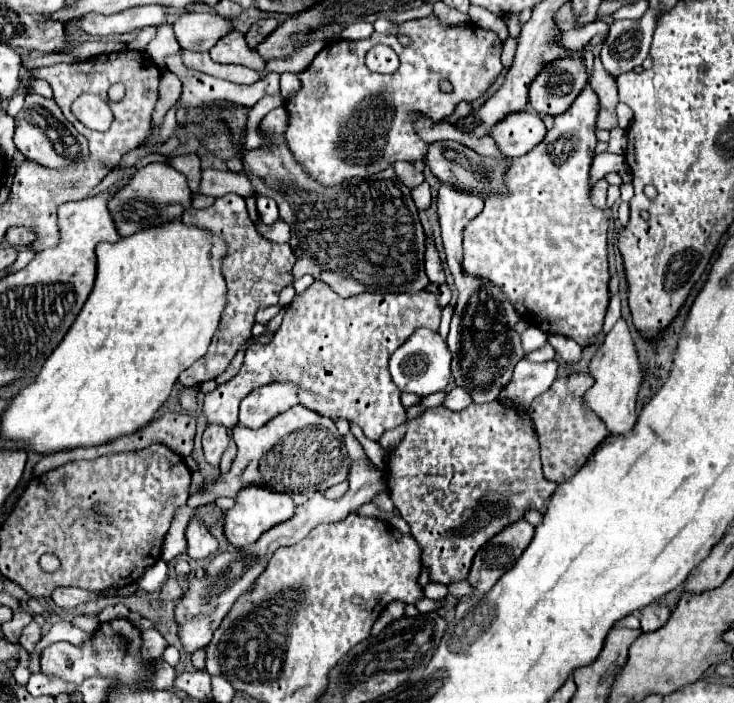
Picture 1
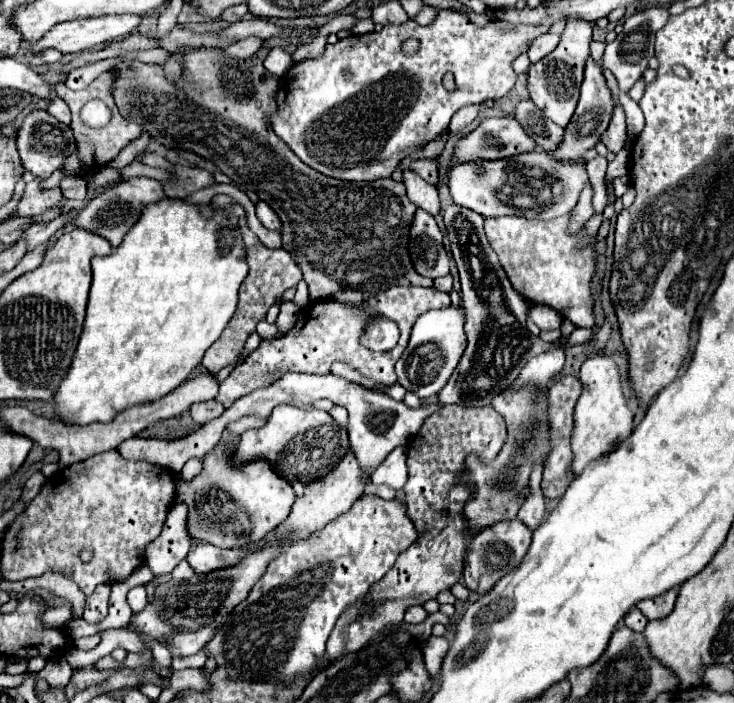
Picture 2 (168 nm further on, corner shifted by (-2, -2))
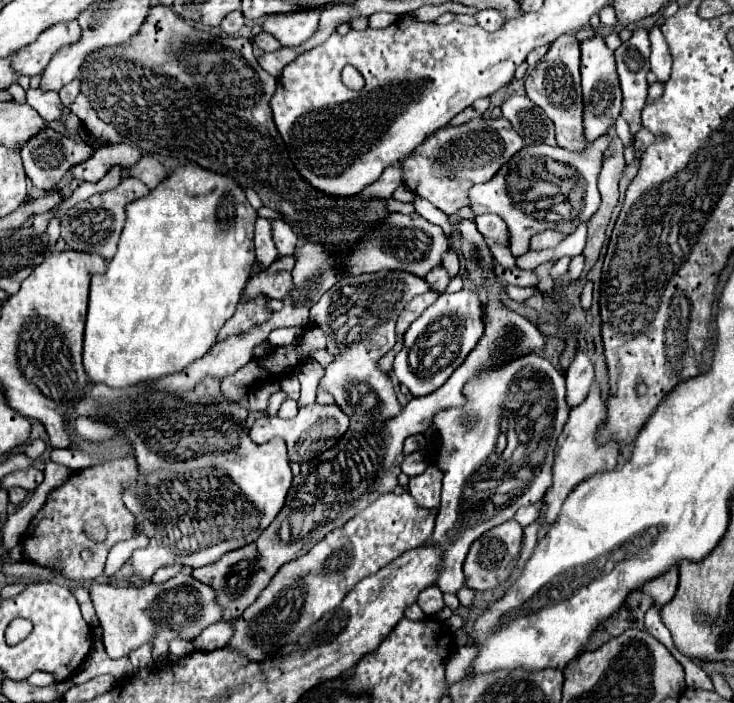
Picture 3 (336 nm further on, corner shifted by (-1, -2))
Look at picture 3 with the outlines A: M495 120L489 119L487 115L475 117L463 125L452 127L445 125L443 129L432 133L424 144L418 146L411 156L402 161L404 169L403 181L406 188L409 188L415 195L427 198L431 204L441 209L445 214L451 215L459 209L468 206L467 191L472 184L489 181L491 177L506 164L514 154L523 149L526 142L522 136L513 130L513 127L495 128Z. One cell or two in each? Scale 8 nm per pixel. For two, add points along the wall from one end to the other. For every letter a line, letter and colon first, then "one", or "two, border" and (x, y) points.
A: one

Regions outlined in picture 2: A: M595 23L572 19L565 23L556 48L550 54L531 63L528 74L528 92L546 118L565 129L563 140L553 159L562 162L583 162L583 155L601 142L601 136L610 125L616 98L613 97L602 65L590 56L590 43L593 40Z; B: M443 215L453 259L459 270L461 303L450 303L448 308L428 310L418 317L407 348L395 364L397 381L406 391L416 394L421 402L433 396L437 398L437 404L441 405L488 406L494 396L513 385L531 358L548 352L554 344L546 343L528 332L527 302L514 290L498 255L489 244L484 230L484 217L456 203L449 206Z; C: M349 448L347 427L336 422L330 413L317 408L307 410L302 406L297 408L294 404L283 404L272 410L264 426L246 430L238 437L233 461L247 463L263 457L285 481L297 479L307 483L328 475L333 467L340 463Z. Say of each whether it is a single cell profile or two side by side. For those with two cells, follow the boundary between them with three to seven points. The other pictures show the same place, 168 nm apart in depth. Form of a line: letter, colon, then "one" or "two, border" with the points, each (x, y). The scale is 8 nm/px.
A: two, border (590, 56), (584, 64), (576, 107), (565, 129)
B: two, border (461, 303), (466, 343), (459, 362), (436, 397)
C: one

